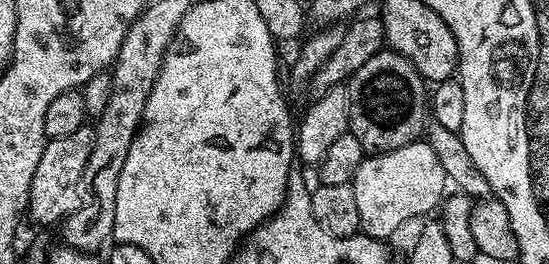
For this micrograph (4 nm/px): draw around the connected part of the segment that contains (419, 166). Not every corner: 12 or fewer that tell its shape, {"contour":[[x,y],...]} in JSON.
{"contour":[[427,143],[366,156],[361,229],[389,239],[442,204]]}

